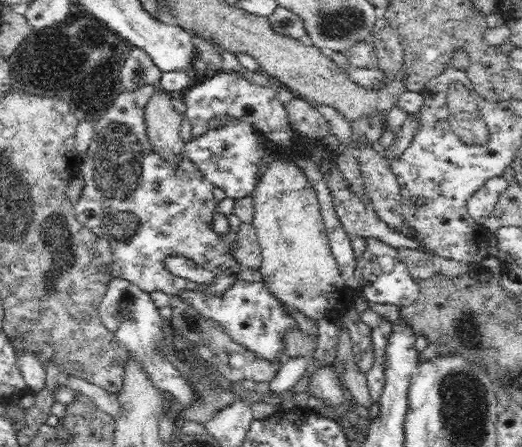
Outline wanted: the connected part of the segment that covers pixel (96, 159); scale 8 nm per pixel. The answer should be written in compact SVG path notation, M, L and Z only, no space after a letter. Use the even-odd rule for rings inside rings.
M142 85L139 88L133 88L133 90L122 91L114 101L114 104L106 110L105 114L100 120L94 124L94 138L89 146L89 149L81 154L77 158L76 171L78 175L84 178L84 188L80 195L81 198L74 204L74 210L76 213L77 221L79 221L84 227L89 228L96 234L99 239L105 239L108 244L111 245L112 250L112 273L115 278L129 280L133 284L136 284L141 290L145 292L152 293L155 291L161 291L170 296L179 295L179 292L183 290L200 290L205 294L222 294L227 288L233 286L233 282L237 280L237 275L243 269L237 262L236 256L231 253L231 244L236 240L236 227L230 228L225 234L221 235L215 232L212 225L212 219L216 212L218 201L214 196L214 184L211 184L206 178L203 172L201 172L194 164L191 162L185 154L181 158L178 166L173 166L168 160L165 160L163 156L159 155L156 151L153 151L153 147L149 143L146 134L146 124L145 124L145 106L147 102L153 97L156 92L156 88L153 85ZM167 256L185 256L195 263L199 264L203 268L210 270L217 276L216 281L211 285L200 286L199 284L189 281L188 279L177 277L173 275L170 271L167 271L163 266L163 260Z

